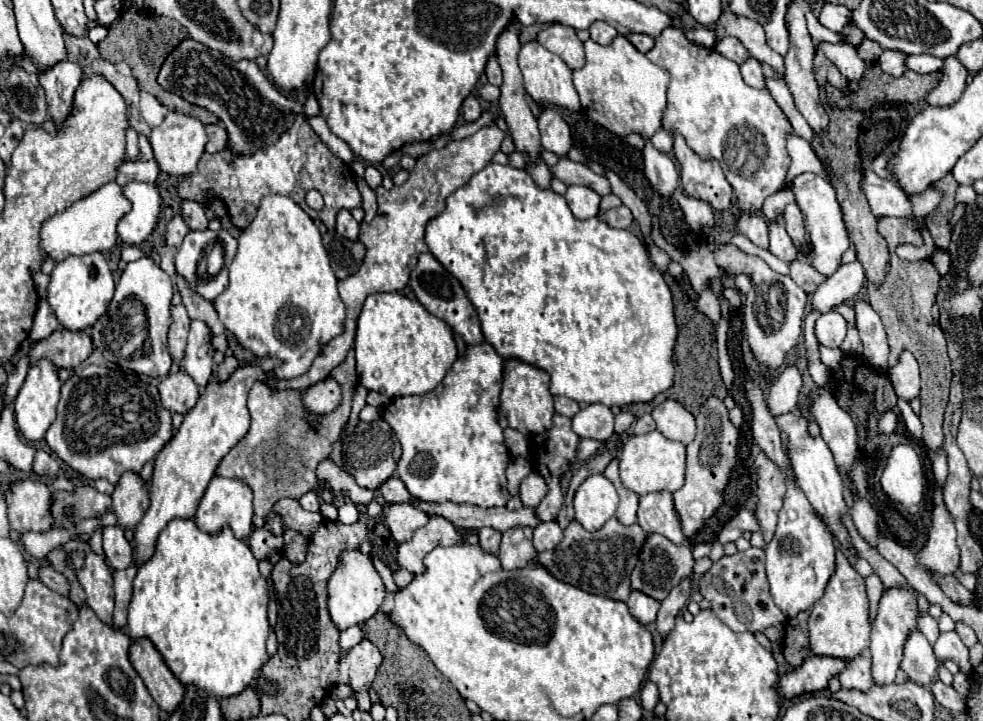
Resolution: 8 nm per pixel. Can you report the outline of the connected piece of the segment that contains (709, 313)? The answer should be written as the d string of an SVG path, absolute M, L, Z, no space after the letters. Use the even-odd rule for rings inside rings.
M712 291L700 293L698 299L694 301L694 305L696 305L706 317L710 317L710 319L714 321L714 325L718 323L718 319L720 319L720 299L718 299L716 293L712 293Z

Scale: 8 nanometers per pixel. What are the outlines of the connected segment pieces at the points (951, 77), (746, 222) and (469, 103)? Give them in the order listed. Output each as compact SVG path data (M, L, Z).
M952 55L944 59L944 77L934 91L928 93L926 105L930 107L950 107L960 99L966 87L966 71L962 63Z
M742 215L738 221L738 229L752 243L768 249L768 225L762 215Z
M468 95L464 99L464 103L462 103L462 117L464 117L464 121L476 121L480 117L480 113L482 113L482 107L480 107L478 99L474 95Z

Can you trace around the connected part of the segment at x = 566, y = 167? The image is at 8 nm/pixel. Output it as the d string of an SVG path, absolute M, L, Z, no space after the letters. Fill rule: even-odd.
M562 157L558 161L558 165L552 167L550 171L558 179L562 179L566 185L586 185L586 187L594 189L598 195L610 195L612 193L610 183L604 175L598 175L590 167L586 167L582 163L574 163L568 157Z

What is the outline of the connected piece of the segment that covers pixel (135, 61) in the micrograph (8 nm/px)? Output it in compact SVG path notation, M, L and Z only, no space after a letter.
M124 11L120 21L118 23L112 23L108 27L108 37L104 41L98 43L98 49L102 53L104 59L112 61L112 63L128 63L128 67L132 69L132 75L138 79L140 83L140 89L152 93L158 101L162 101L166 107L170 109L178 109L182 113L188 113L188 115L194 115L196 119L200 119L202 123L220 123L220 119L216 119L216 115L212 115L212 111L204 109L204 107L198 107L198 105L192 105L184 99L180 99L180 95L172 95L170 91L164 91L160 87L160 83L156 83L156 77L158 77L158 71L164 63L164 59L184 41L188 39L188 31L184 31L184 25L182 23L176 23L168 17L162 17L158 21L152 21L152 19L146 19L142 17L138 11Z

